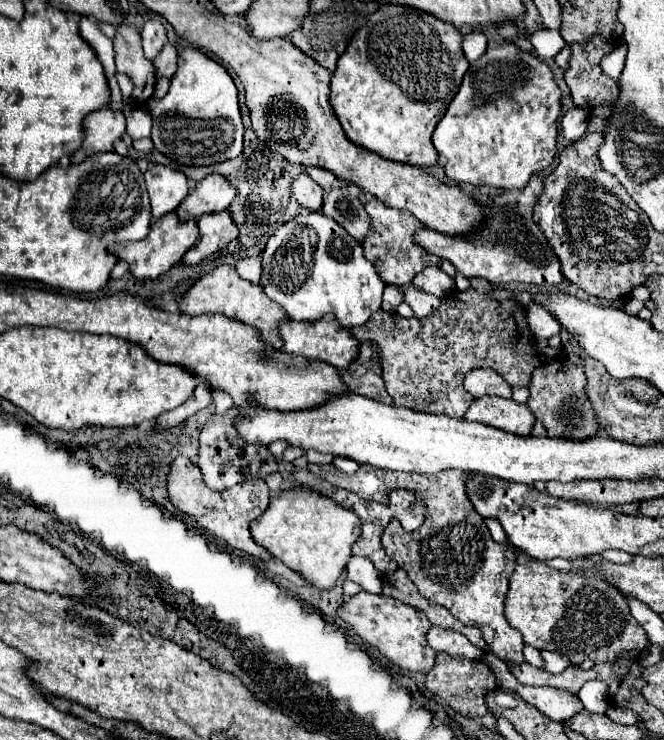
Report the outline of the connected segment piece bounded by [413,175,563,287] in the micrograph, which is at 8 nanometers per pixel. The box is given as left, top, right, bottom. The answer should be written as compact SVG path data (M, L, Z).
M533 175L525 189L503 191L495 197L493 205L485 209L487 221L483 229L477 229L471 237L449 237L435 233L431 229L419 229L413 237L415 245L427 249L427 253L443 257L455 265L465 277L481 277L493 283L525 283L535 287L557 285L563 281L561 263L553 249L547 245L547 239L539 225L533 221L533 205L541 195L543 183L539 175Z

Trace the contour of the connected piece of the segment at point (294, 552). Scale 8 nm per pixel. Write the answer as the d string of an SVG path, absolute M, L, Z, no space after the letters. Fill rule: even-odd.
M283 489L275 499L271 499L265 513L251 521L253 539L269 549L275 559L301 573L307 583L319 589L331 589L337 583L359 533L359 517L353 511L335 505L329 497L311 493L311 489Z

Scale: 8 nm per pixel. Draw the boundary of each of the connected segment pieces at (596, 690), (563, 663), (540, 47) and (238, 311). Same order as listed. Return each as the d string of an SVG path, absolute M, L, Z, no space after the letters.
M589 681L581 687L579 691L579 699L583 703L583 707L591 713L603 713L609 707L607 701L607 685L603 685L601 681Z
M541 651L541 657L543 657L543 669L547 673L553 673L553 675L559 675L563 673L571 663L567 657L563 657L561 653L553 653L553 651Z
M549 29L549 31L535 31L527 35L527 37L531 39L535 53L539 57L543 57L543 59L551 59L551 57L555 57L563 49L563 39L553 29Z
M221 265L213 271L209 271L205 277L201 277L189 291L187 295L181 299L179 303L181 311L187 315L203 315L203 313L221 313L229 319L237 319L245 325L257 327L263 335L263 341L267 341L271 347L281 349L283 347L283 339L279 335L279 327L283 325L283 321L289 321L287 313L283 313L283 309L279 305L275 305L261 289L261 285L253 285L245 279L241 279L237 275L237 271L229 265Z

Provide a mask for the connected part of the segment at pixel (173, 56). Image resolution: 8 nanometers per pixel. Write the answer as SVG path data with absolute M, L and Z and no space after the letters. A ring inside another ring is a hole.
M167 43L161 53L153 59L153 67L155 67L155 75L157 77L167 77L171 79L173 73L175 73L175 67L177 67L177 51L171 43Z

